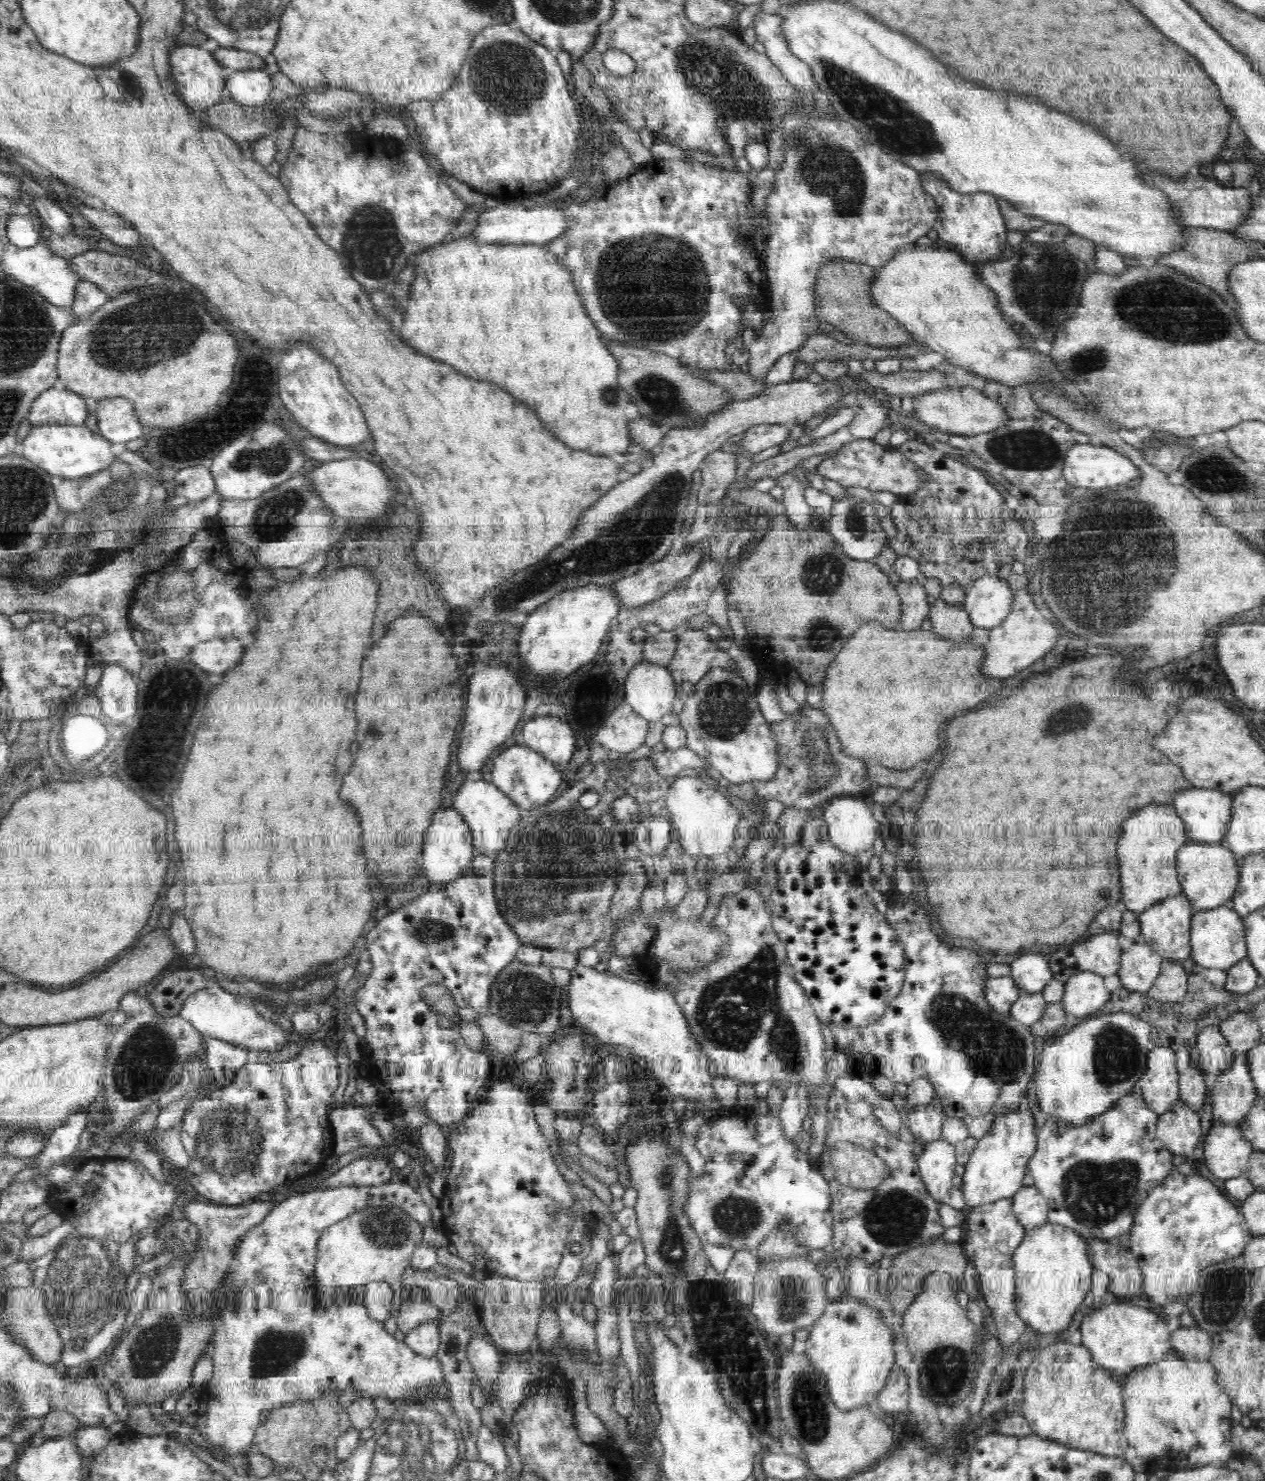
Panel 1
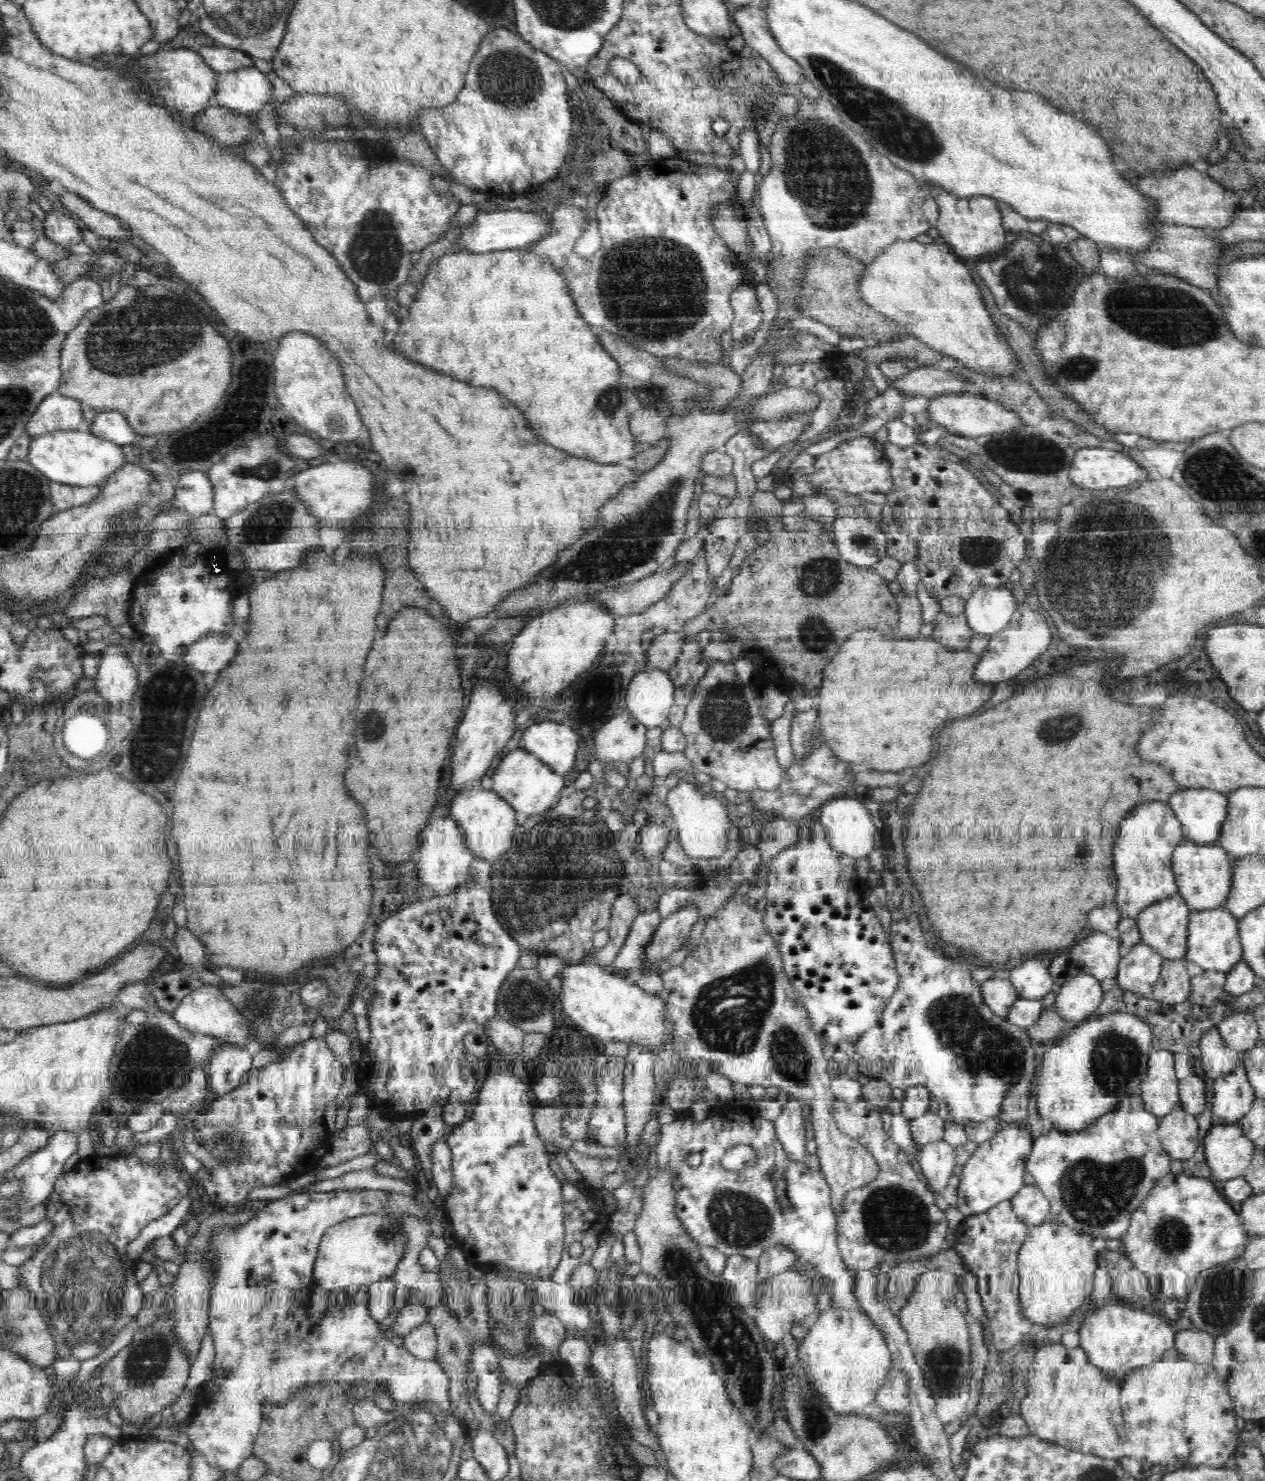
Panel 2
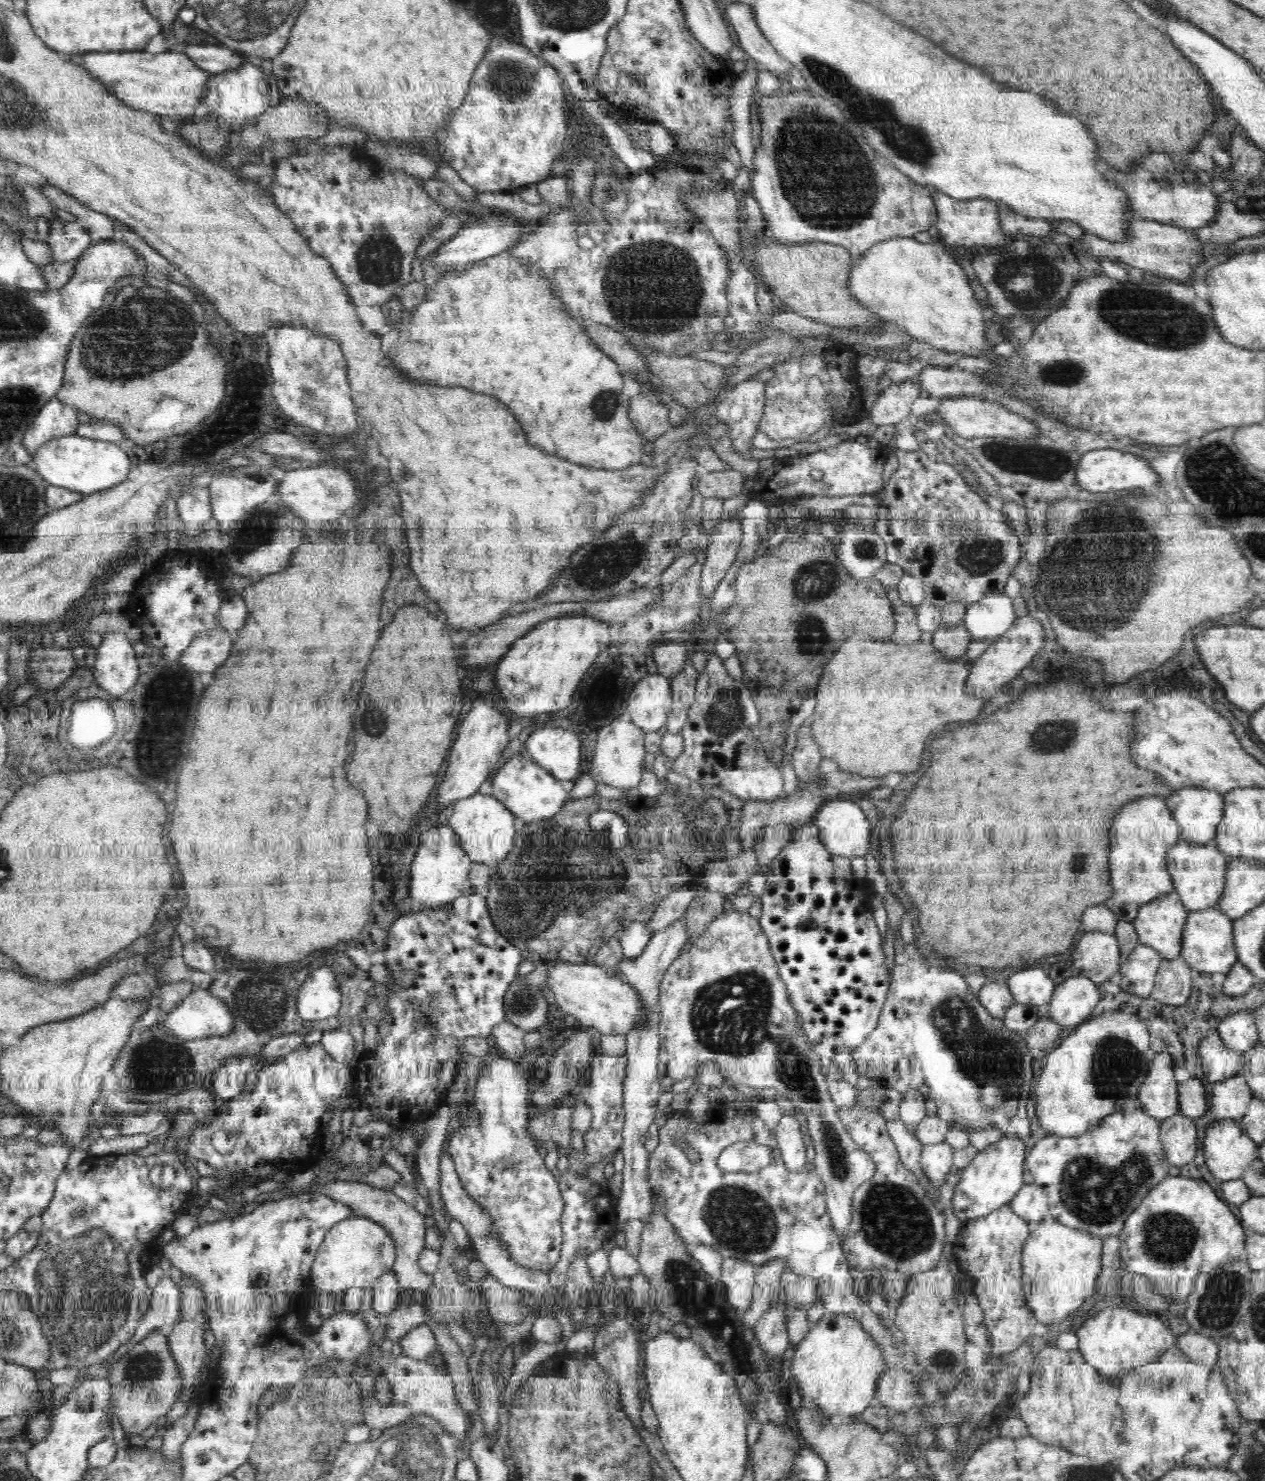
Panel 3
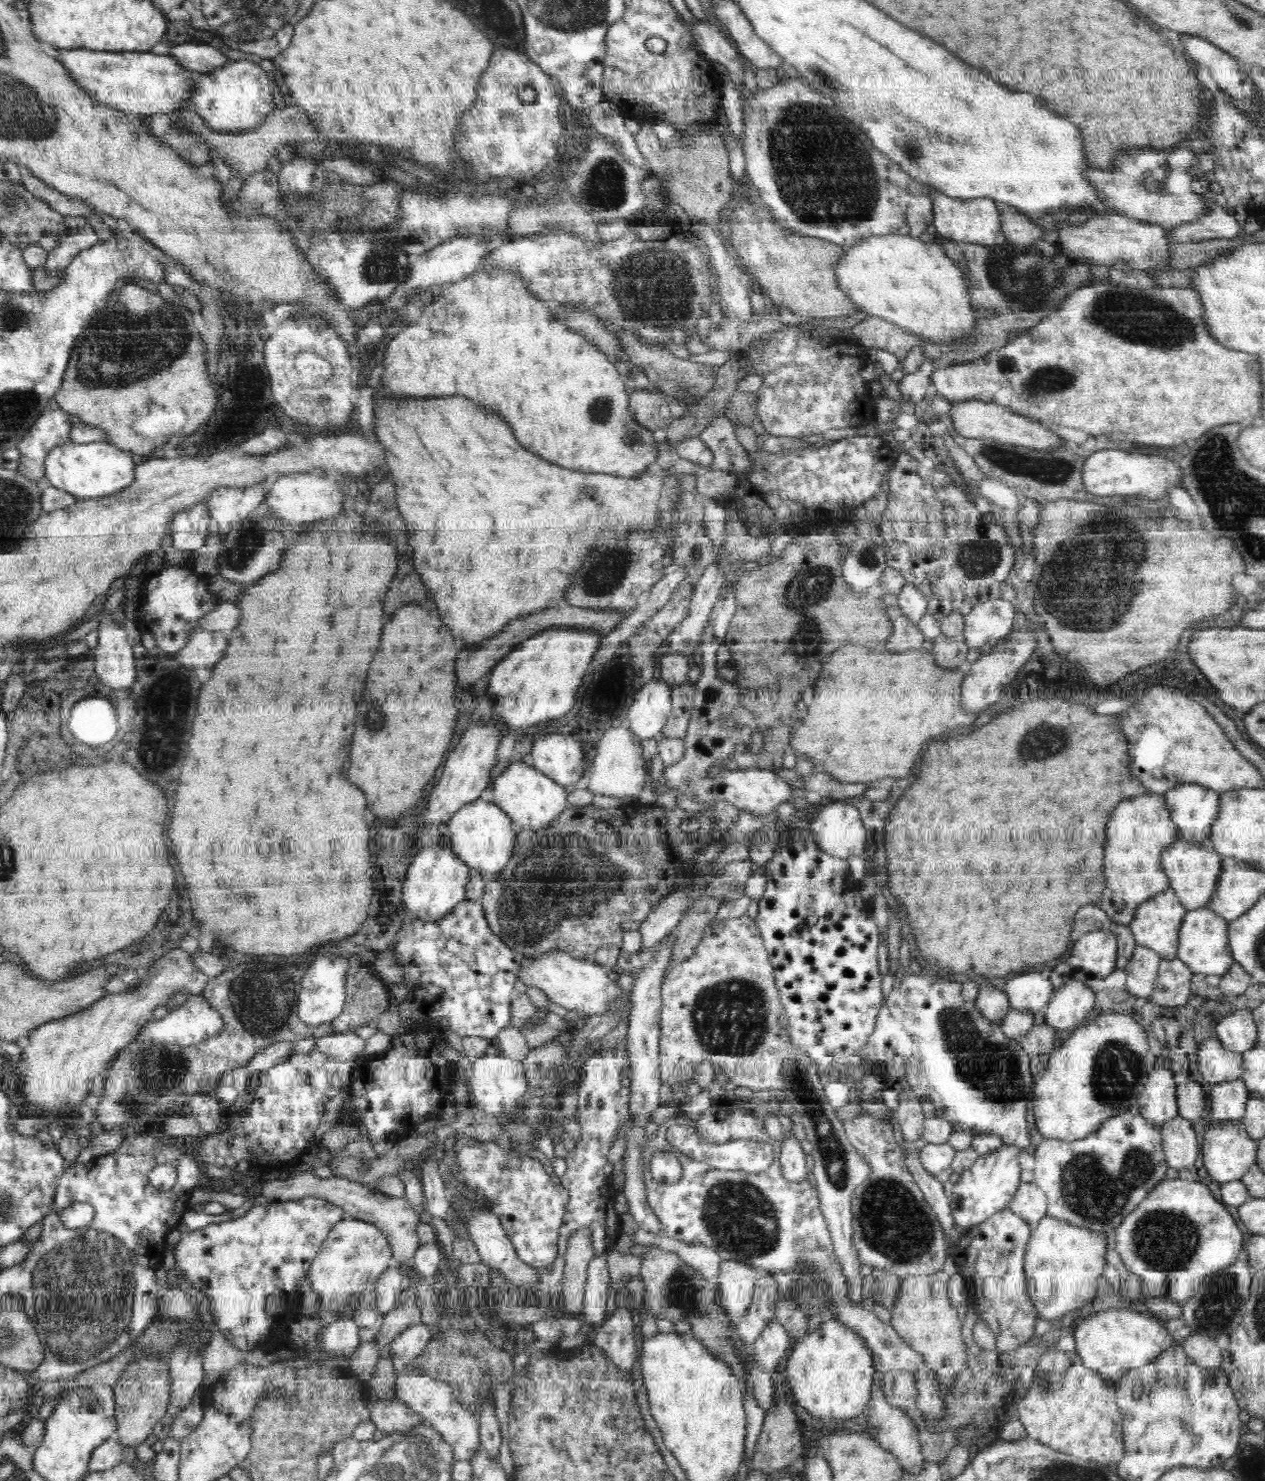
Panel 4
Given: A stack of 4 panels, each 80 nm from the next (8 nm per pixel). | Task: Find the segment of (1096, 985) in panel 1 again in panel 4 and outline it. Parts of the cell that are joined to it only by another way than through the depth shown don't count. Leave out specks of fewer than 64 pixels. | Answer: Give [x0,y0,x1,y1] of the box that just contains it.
[1045,980,1095,1033]

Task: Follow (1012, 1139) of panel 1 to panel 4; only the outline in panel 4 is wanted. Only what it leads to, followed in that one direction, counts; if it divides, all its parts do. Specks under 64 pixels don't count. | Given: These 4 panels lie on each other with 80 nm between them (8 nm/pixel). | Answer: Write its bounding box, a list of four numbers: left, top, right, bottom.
[949,1144,1021,1234]

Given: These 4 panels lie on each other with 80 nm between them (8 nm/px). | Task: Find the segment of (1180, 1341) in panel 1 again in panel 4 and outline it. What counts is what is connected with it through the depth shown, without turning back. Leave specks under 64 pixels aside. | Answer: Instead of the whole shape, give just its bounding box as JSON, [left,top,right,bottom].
[1181,1332,1222,1369]

